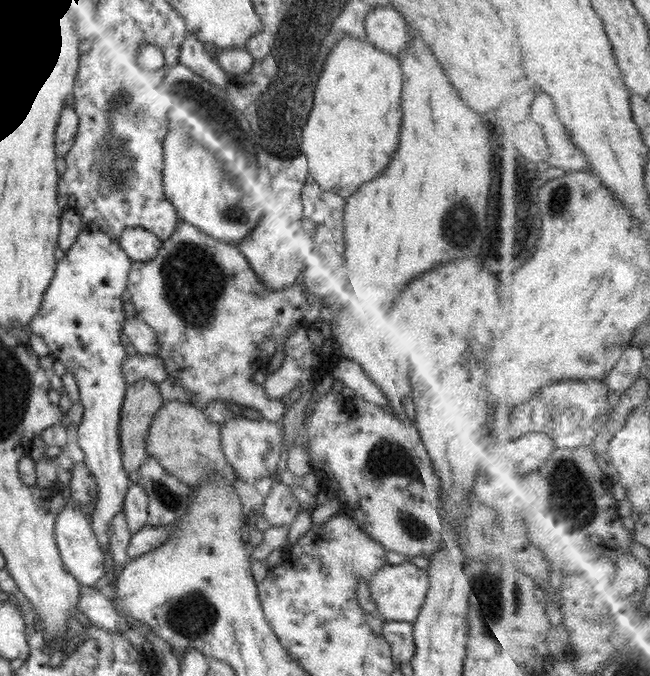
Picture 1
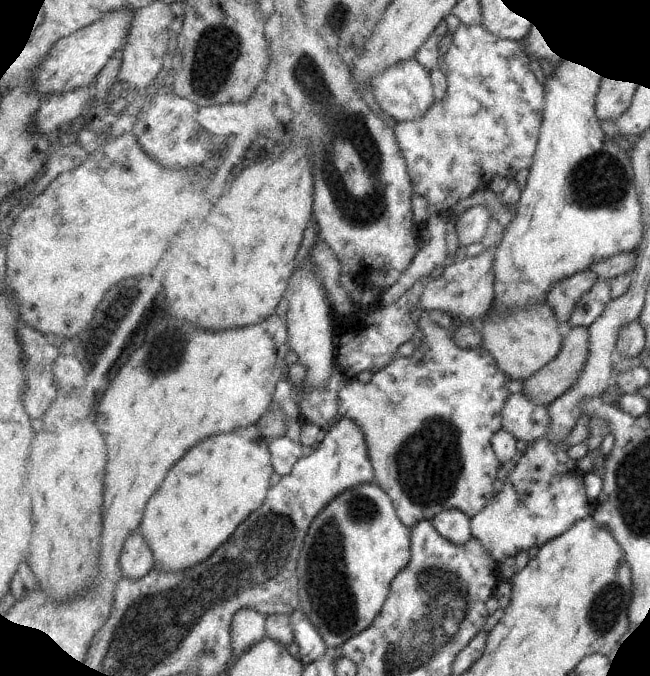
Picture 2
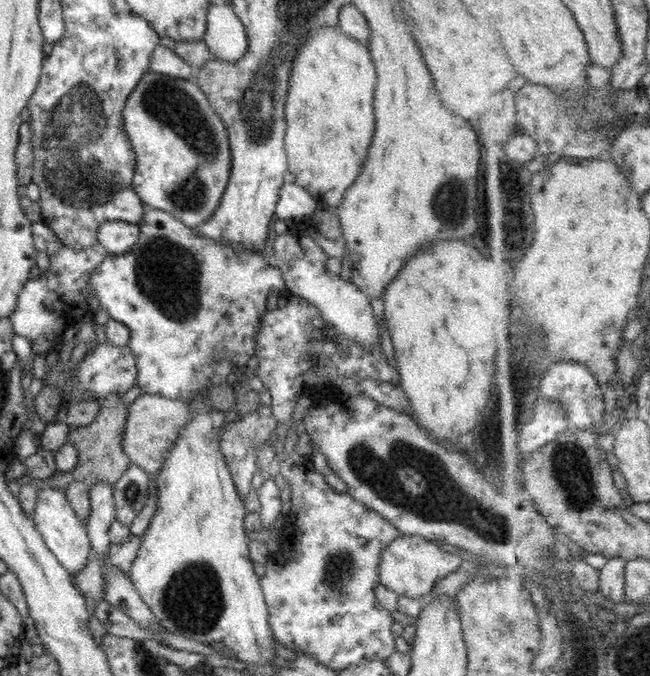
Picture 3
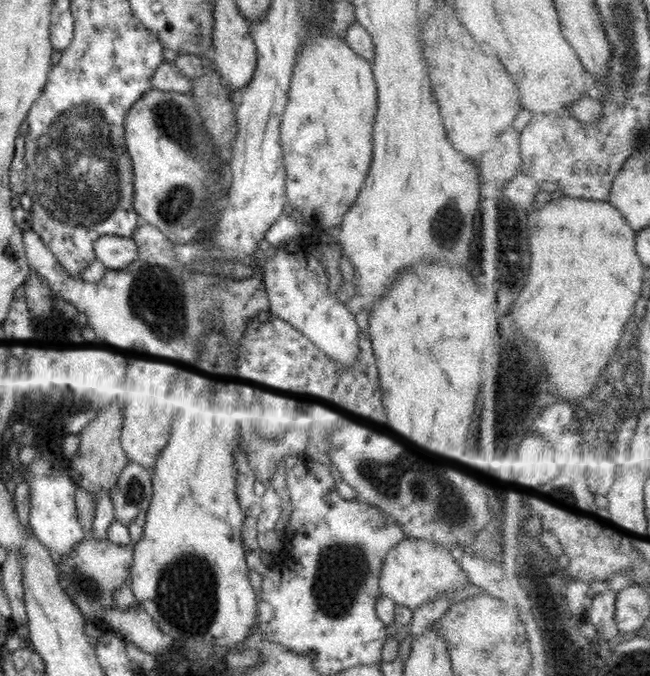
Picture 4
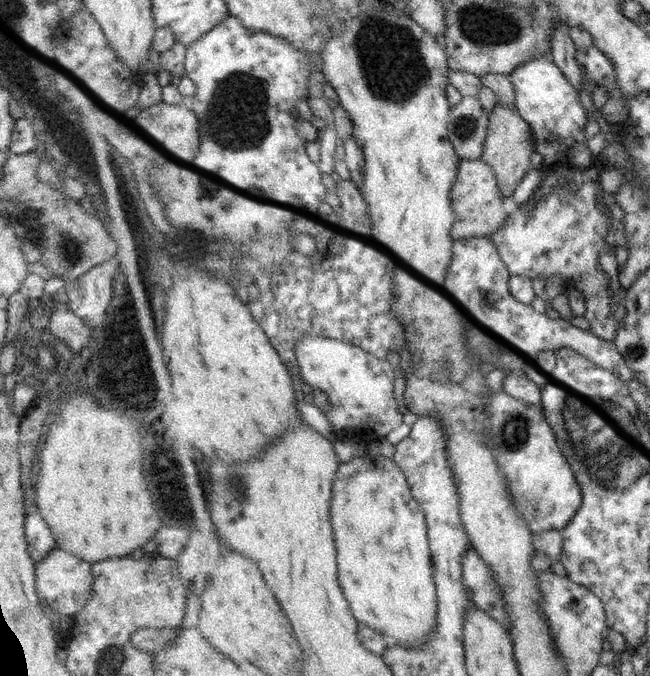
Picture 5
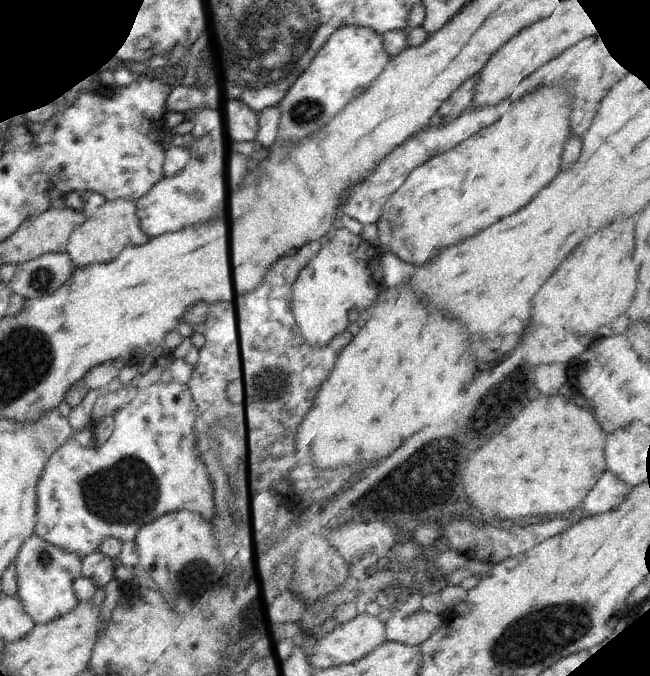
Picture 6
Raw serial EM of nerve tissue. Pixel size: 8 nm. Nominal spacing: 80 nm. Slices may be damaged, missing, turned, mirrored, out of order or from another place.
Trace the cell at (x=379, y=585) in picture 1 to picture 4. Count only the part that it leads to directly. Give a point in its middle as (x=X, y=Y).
(x=414, y=572)

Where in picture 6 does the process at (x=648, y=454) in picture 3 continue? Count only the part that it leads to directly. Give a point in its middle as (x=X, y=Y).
(x=355, y=640)

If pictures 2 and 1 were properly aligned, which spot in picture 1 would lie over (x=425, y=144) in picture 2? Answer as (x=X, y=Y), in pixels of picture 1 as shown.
(x=360, y=556)

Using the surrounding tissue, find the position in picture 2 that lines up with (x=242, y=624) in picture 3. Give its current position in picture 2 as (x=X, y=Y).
(x=568, y=137)

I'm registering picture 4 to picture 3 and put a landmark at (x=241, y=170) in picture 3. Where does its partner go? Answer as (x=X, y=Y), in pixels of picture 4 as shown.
(x=239, y=193)

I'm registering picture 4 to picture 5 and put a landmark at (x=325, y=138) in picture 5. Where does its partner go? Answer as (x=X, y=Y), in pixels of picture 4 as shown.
(x=268, y=528)

